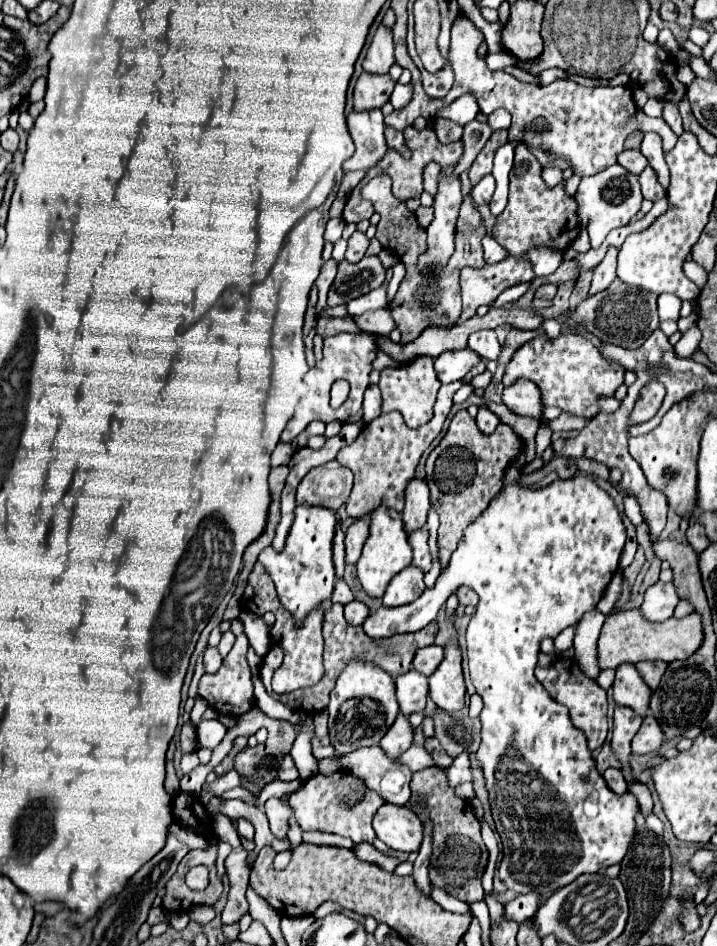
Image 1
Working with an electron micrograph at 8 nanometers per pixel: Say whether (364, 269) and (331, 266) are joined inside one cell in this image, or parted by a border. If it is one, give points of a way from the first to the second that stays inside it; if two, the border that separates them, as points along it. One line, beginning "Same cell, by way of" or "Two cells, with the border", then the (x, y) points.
Two cells, with the border (327, 307), (328, 293), (331, 284), (333, 283), (333, 280), (335, 279), (335, 276), (338, 272), (338, 261)

